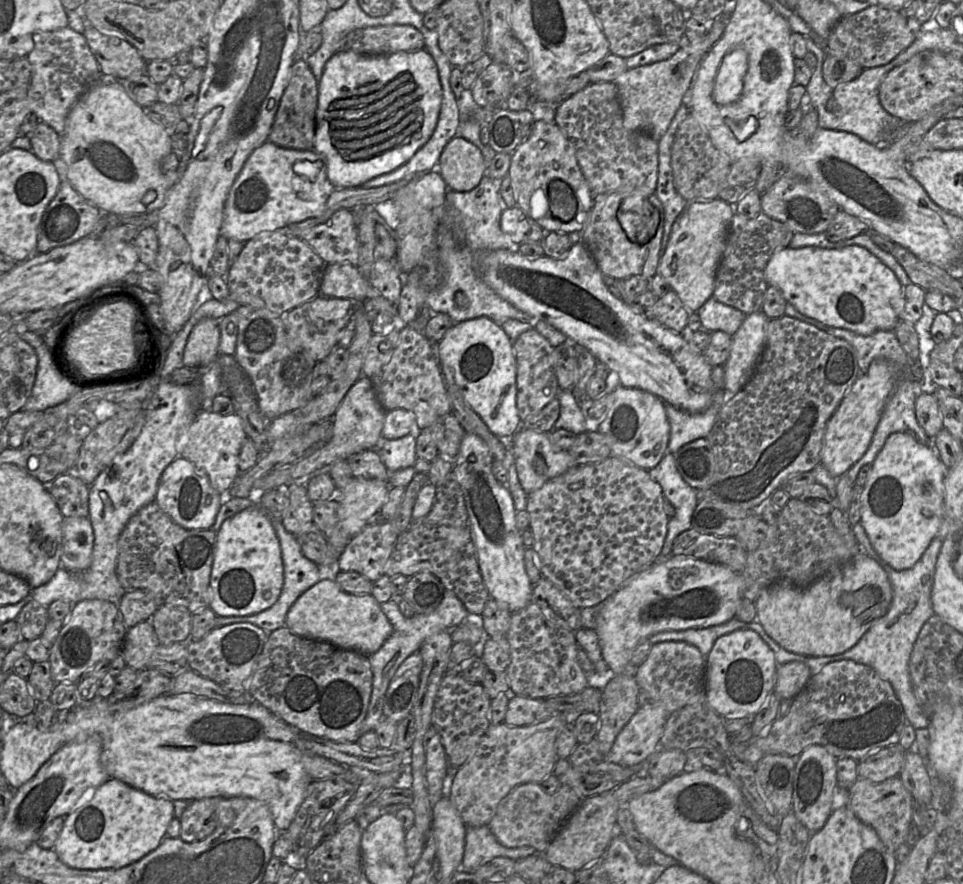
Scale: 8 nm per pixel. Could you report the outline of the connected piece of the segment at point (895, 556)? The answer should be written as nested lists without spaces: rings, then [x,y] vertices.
[[[890,434],[871,464],[871,472],[863,487],[860,524],[881,559],[897,571],[912,568],[922,557],[931,541],[938,536],[945,520],[945,476],[947,469],[926,445],[911,436]]]

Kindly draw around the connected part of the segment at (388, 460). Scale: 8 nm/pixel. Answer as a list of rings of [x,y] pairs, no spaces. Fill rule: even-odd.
[[[415,431],[398,439],[382,439],[375,450],[389,471],[414,466],[418,459]]]

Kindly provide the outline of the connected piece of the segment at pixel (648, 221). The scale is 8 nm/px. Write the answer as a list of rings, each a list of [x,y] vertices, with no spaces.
[[[628,196],[620,203],[617,219],[632,242],[646,244],[656,233],[659,224],[659,211],[649,202],[648,196]]]

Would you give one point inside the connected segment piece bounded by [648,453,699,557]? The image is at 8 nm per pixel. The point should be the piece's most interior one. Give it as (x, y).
(683, 497)

